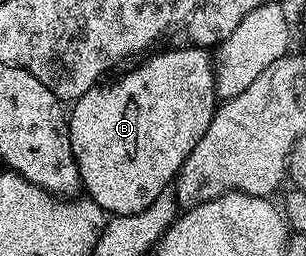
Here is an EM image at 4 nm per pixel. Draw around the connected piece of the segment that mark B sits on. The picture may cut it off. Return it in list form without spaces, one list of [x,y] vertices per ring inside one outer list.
[[[180,45],[174,51],[161,51],[126,73],[114,83],[92,87],[72,104],[68,112],[71,149],[79,169],[84,194],[110,216],[139,213],[170,190],[191,149],[199,145],[207,125],[211,125],[219,100],[215,89],[214,60],[204,47]]]

